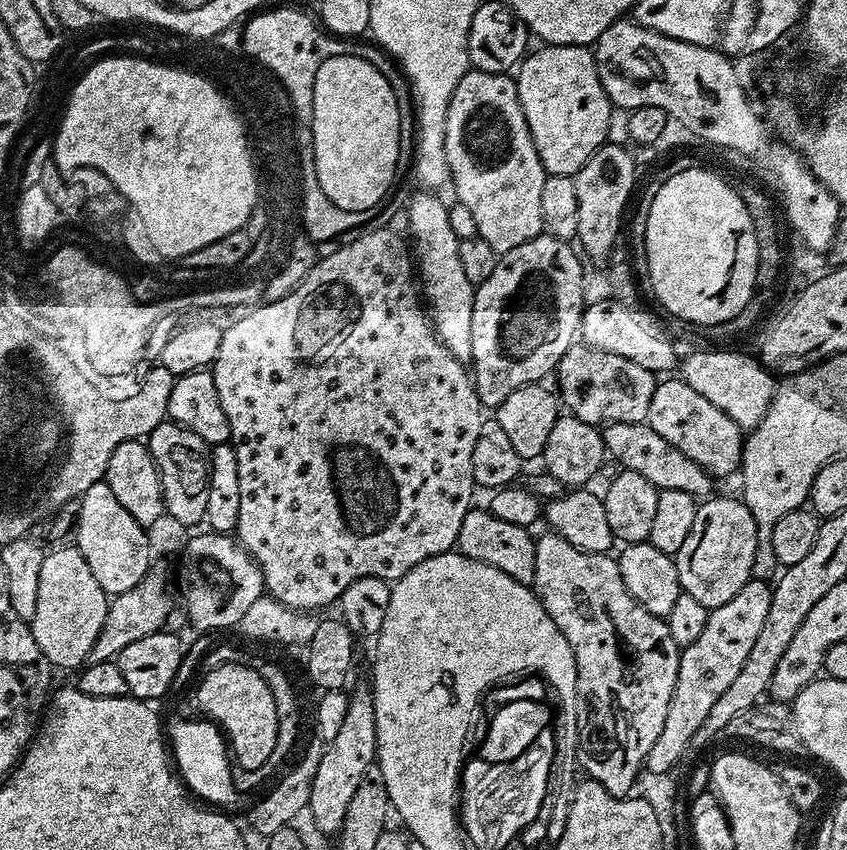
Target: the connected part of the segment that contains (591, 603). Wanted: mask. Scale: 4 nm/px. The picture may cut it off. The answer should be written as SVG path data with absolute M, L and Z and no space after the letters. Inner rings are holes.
M548 530L545 533L545 536L542 536L542 534L536 536L534 582L531 587L534 589L538 599L540 599L540 605L550 614L554 626L558 626L558 630L564 635L566 642L570 642L570 650L574 654L574 662L576 663L576 694L578 697L576 725L580 731L578 737L578 764L583 771L585 768L588 771L585 773L591 779L597 780L610 795L627 797L631 793L628 791L631 790L632 783L635 782L640 768L642 772L645 767L650 754L650 746L654 746L654 742L658 742L658 734L662 734L662 726L666 723L666 710L670 706L670 698L674 694L674 686L678 678L678 666L680 665L680 653L682 650L676 645L674 637L670 634L667 619L650 614L650 610L642 607L628 593L626 586L622 583L620 565L611 555L603 552L583 552L574 546L570 546L570 542L566 542L566 538L562 538L557 532Z

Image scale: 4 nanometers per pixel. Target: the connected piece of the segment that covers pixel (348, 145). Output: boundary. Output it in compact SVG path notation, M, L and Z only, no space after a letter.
M329 56L322 66L318 66L318 74L314 78L314 122L312 123L312 146L310 155L311 163L316 170L318 186L320 192L326 194L330 202L334 202L336 208L348 211L368 210L370 207L377 206L381 203L380 199L388 192L388 187L392 184L392 179L396 176L396 163L400 160L400 143L402 137L398 130L398 102L394 102L394 90L390 90L390 82L386 82L383 71L379 67L372 65L371 59L363 60L362 58L350 58L349 56Z

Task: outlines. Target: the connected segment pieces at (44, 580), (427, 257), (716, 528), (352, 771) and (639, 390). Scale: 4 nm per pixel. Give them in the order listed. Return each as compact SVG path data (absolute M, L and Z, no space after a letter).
M75 546L52 548L42 562L42 575L38 577L38 610L30 627L42 654L57 669L79 669L87 661L90 646L106 622L110 597L98 586L98 578L90 574L86 558Z
M417 191L417 196L412 196L407 201L406 209L409 212L410 236L417 240L416 248L414 244L414 264L418 269L418 284L422 289L423 299L430 309L430 319L432 327L436 329L436 335L440 341L462 362L471 361L472 343L470 342L470 318L472 317L472 307L476 297L474 286L470 278L462 270L462 258L458 258L458 246L460 240L450 230L450 218L448 217L448 204L440 201L436 194L429 194L427 191Z
M713 495L705 499L697 507L694 514L694 526L690 526L690 534L686 534L686 542L682 542L682 550L678 550L674 557L678 570L678 582L683 592L690 594L690 598L702 602L709 610L722 606L746 586L748 580L753 579L751 566L755 556L758 534L754 514L744 505L743 499L732 496Z
M364 683L350 692L342 727L338 729L338 734L334 734L330 746L325 747L321 761L317 763L307 811L312 812L312 820L316 823L318 831L339 833L346 818L346 806L350 806L350 798L354 796L354 790L358 790L358 782L362 782L366 770L373 767L375 760L376 707L372 689Z
M577 342L562 354L554 373L554 380L560 383L558 396L563 407L584 423L595 426L614 422L645 423L650 410L650 398L658 383L657 373L630 362L618 354L606 354L588 344Z

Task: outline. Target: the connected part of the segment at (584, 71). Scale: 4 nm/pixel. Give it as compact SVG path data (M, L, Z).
M553 44L540 46L534 52L525 55L518 68L520 76L515 77L522 110L526 114L526 122L530 126L530 134L534 138L534 146L538 150L538 158L545 173L550 176L562 174L575 177L600 145L609 139L608 123L612 120L614 105L604 93L600 76L596 73L595 55L587 47L578 44Z

